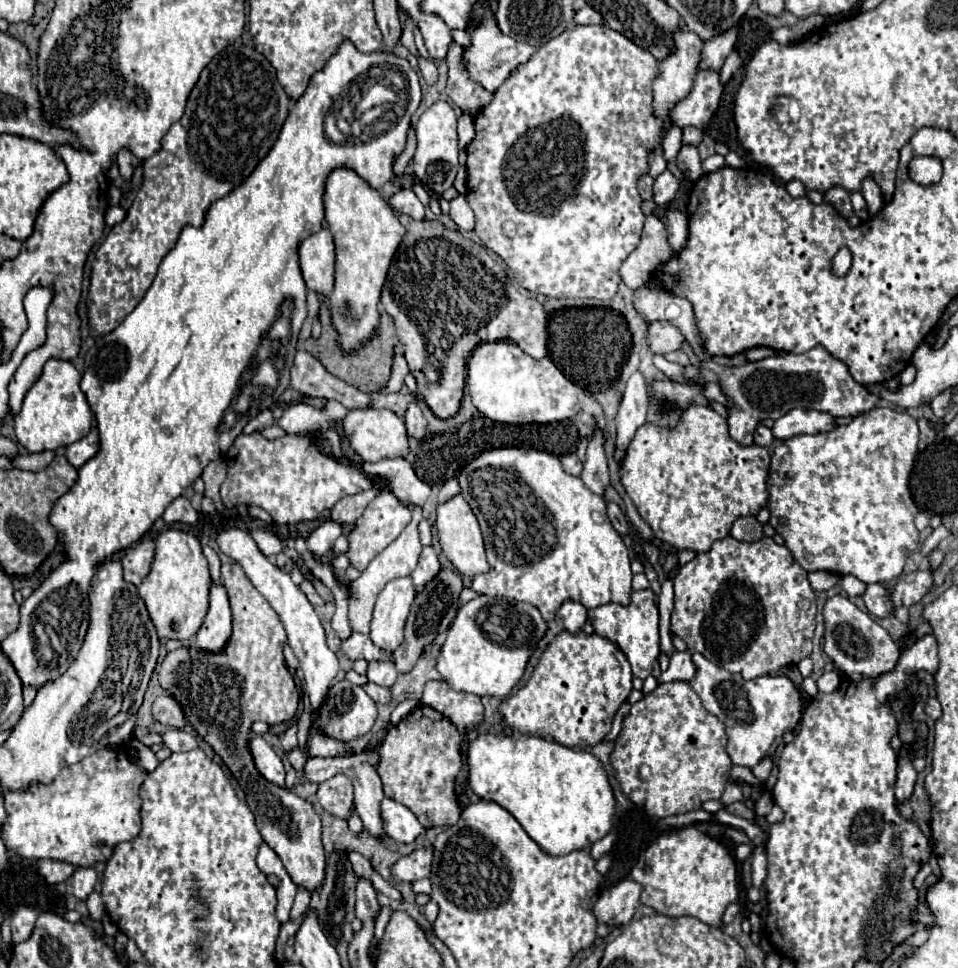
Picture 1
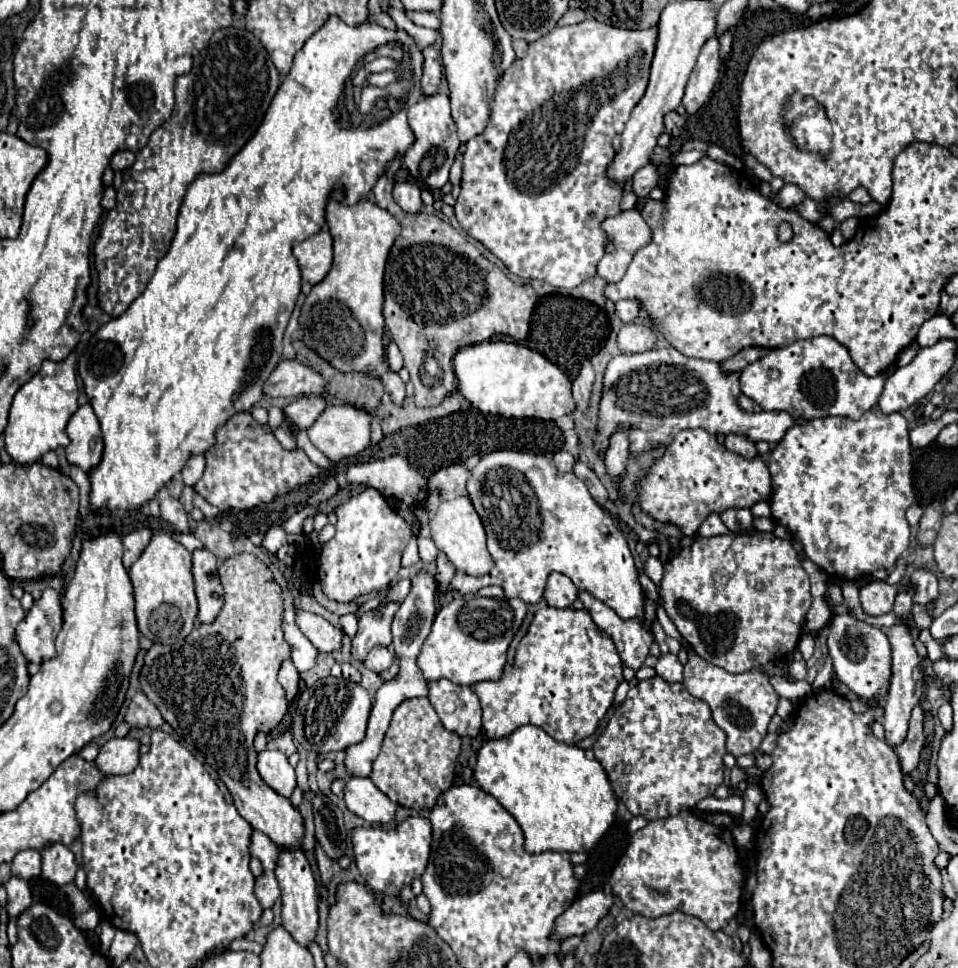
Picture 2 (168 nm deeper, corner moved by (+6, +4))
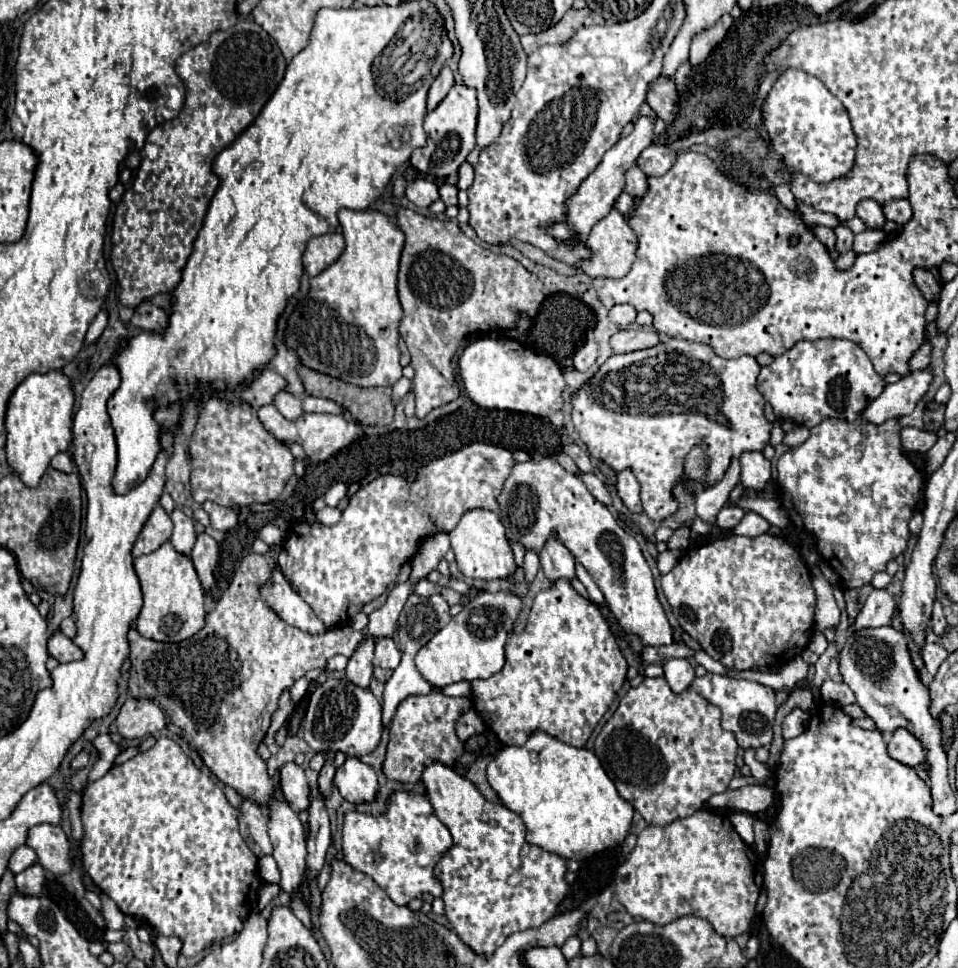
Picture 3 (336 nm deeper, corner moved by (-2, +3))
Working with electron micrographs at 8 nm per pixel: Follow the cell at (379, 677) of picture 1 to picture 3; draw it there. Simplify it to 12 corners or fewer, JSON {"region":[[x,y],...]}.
{"region":[[383,637],[375,647],[375,665],[395,669],[401,653],[393,639]]}

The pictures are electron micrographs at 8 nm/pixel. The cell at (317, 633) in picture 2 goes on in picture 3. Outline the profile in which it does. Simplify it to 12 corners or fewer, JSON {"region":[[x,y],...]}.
{"region":[[279,569],[261,587],[285,623],[311,635],[327,631]]}

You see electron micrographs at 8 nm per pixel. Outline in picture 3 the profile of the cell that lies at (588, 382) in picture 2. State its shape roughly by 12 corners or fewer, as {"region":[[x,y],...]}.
{"region":[[587,341],[573,363],[577,371],[587,371],[597,361],[597,345]]}

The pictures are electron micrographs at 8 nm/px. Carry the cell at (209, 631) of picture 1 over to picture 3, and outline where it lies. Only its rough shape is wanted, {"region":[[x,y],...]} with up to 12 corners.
{"region":[[207,533],[197,535],[191,561],[205,595],[215,589],[213,569],[219,545]]}

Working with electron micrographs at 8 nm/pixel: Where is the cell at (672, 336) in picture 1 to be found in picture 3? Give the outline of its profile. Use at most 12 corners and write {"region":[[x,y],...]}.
{"region":[[621,329],[611,337],[615,353],[649,349],[659,343],[653,329]]}

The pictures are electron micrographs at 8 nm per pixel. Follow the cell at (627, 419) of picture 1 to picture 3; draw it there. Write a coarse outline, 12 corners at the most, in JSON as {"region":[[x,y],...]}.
{"region":[[631,469],[617,473],[617,493],[631,513],[643,511]]}

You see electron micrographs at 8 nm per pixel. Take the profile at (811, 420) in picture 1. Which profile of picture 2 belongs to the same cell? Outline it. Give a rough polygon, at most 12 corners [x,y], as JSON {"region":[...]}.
{"region":[[677,348],[617,354],[593,450],[677,432],[779,442],[787,412],[743,412],[739,372]]}

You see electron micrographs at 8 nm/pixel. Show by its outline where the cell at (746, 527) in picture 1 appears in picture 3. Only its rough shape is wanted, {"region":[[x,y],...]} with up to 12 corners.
{"region":[[723,507],[717,515],[721,529],[733,529],[745,517],[741,507]]}

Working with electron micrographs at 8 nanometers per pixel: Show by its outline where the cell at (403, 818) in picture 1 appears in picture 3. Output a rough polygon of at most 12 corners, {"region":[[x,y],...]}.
{"region":[[349,757],[335,785],[349,803],[371,803],[379,781],[367,763]]}

